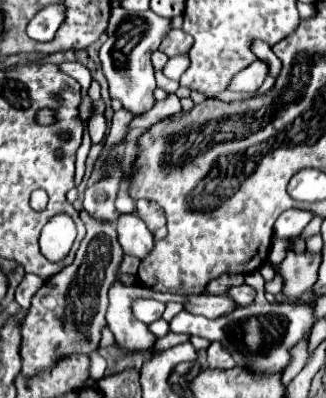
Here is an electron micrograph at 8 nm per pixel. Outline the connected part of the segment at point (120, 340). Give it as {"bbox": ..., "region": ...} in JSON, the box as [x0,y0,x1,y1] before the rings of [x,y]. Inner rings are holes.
{"bbox":[106,279,188,353],"region":[[[118,279],[116,283],[110,287],[110,307],[106,313],[106,321],[108,321],[108,329],[114,333],[116,345],[126,351],[146,351],[146,353],[156,353],[156,335],[150,333],[150,329],[138,321],[132,315],[132,301],[138,297],[156,297],[156,300],[163,303],[178,302],[184,305],[188,300],[188,295],[178,295],[172,293],[160,293],[142,287],[142,285],[132,285],[126,287],[122,285]]]}

